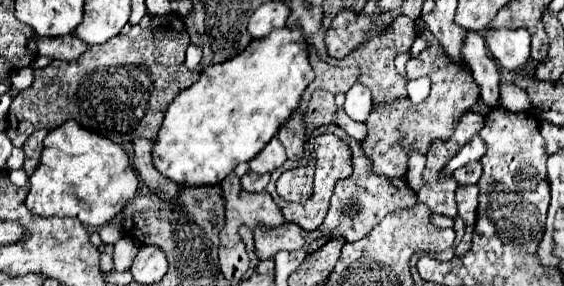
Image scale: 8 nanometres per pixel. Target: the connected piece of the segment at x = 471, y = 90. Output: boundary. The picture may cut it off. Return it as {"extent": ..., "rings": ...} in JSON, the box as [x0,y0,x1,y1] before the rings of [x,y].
{"extent":[361,44,479,178],"rings":[[[429,44],[419,56],[407,62],[407,76],[431,78],[431,94],[423,104],[411,104],[409,100],[395,100],[387,108],[373,108],[367,120],[367,140],[361,144],[365,154],[373,160],[375,172],[387,178],[403,178],[407,172],[407,148],[417,148],[423,154],[431,148],[435,140],[449,140],[455,132],[459,118],[471,110],[479,100],[479,86],[475,84],[471,72],[453,62],[439,44]]]}

